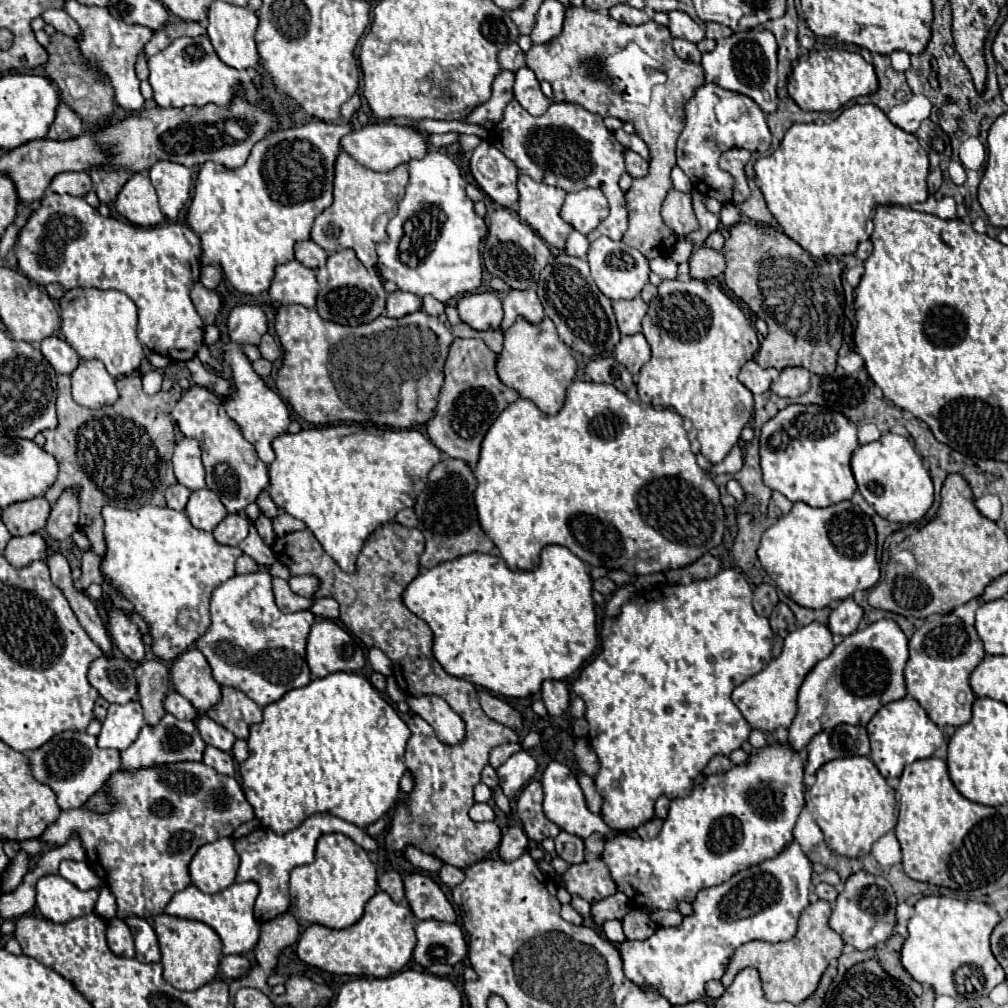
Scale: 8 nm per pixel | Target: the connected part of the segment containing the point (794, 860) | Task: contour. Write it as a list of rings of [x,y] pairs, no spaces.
[[[793,840],[783,848],[783,852],[777,858],[765,860],[757,866],[745,868],[737,872],[729,882],[723,882],[719,886],[701,890],[693,902],[693,914],[683,918],[683,924],[679,928],[657,928],[657,932],[639,942],[625,940],[621,944],[621,958],[623,958],[623,970],[631,982],[637,986],[653,986],[657,988],[671,1004],[687,1004],[705,998],[705,982],[719,980],[733,956],[733,952],[751,942],[751,940],[765,940],[765,942],[783,942],[791,940],[797,932],[797,920],[801,912],[809,906],[809,884],[811,884],[813,864],[807,858],[807,854],[801,850],[799,842]]]

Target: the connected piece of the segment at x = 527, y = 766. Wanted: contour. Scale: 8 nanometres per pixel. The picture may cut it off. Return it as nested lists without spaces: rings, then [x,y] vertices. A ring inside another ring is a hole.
[[[521,750],[513,754],[503,766],[497,768],[497,776],[501,780],[499,784],[505,796],[513,798],[533,778],[535,772],[537,772],[537,760],[529,752]]]

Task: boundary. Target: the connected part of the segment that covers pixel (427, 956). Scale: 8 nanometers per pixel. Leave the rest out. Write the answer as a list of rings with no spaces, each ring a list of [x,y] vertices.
[[[425,920],[417,922],[417,946],[413,958],[423,968],[439,962],[455,966],[467,956],[467,938],[461,924]]]

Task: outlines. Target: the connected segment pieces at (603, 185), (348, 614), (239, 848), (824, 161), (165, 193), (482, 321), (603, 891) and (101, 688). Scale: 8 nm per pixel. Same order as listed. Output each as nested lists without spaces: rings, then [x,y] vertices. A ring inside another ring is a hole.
[[[511,100],[505,108],[501,128],[499,124],[495,128],[493,144],[519,166],[521,174],[529,174],[537,182],[547,182],[567,192],[575,192],[589,186],[599,188],[609,200],[611,216],[607,216],[587,238],[591,242],[599,236],[607,236],[611,240],[623,238],[627,230],[627,208],[625,194],[619,188],[619,178],[625,172],[623,158],[627,148],[623,148],[615,140],[613,132],[605,128],[603,118],[599,114],[589,112],[579,104],[551,104],[543,116],[535,118],[517,100]]]
[[[387,522],[367,538],[357,558],[357,570],[353,574],[343,574],[309,530],[285,534],[273,544],[275,558],[291,570],[291,576],[317,576],[321,580],[317,594],[339,602],[341,622],[367,646],[377,646],[391,658],[395,668],[393,676],[405,694],[441,696],[463,718],[465,740],[455,746],[439,742],[429,724],[409,724],[411,738],[407,742],[405,766],[415,778],[415,788],[407,800],[395,808],[383,844],[389,852],[403,852],[407,846],[415,846],[425,854],[441,858],[445,864],[467,868],[483,860],[501,842],[501,830],[495,822],[473,822],[469,818],[469,808],[475,804],[473,788],[481,782],[481,770],[489,764],[491,748],[517,742],[519,738],[515,730],[491,720],[483,712],[471,682],[443,670],[433,658],[431,628],[403,604],[401,594],[419,574],[419,556],[423,550],[425,538],[417,528]]]
[[[315,814],[309,816],[301,826],[297,826],[295,830],[277,836],[273,830],[269,828],[257,828],[255,832],[251,832],[245,838],[233,838],[233,848],[241,858],[235,882],[255,882],[259,886],[259,896],[255,902],[255,918],[257,922],[269,922],[273,918],[277,918],[279,914],[285,914],[289,910],[289,872],[295,866],[303,866],[303,864],[311,864],[313,862],[313,854],[315,854],[315,842],[321,834],[327,832],[341,832],[345,836],[349,836],[353,842],[357,842],[361,848],[365,848],[367,852],[377,850],[377,840],[371,838],[363,828],[345,822],[337,816],[331,814]]]
[[[853,104],[849,108],[845,108],[833,122],[829,124],[793,124],[787,132],[785,138],[781,142],[781,146],[767,158],[761,158],[755,162],[755,174],[757,174],[757,186],[761,188],[765,202],[771,210],[771,214],[777,218],[779,226],[783,228],[783,232],[793,238],[801,248],[805,248],[811,256],[843,256],[843,254],[853,254],[859,246],[861,240],[865,240],[865,224],[872,217],[875,204],[899,204],[899,206],[911,206],[915,202],[925,202],[927,200],[927,176],[929,176],[929,158],[925,148],[919,144],[915,134],[909,134],[901,128],[897,128],[895,124],[889,122],[889,118],[885,116],[885,112],[881,112],[875,104]]]
[[[157,162],[149,170],[149,178],[157,190],[161,212],[175,220],[179,210],[189,200],[191,170],[175,162]]]
[[[495,292],[465,294],[457,302],[457,312],[461,320],[475,330],[499,328],[503,320],[503,306]]]
[[[601,858],[569,866],[569,870],[561,874],[559,884],[567,888],[569,894],[581,896],[587,902],[599,902],[617,892],[617,886]]]
[[[119,654],[113,658],[97,658],[89,668],[89,682],[107,702],[127,704],[137,698],[133,666]]]

